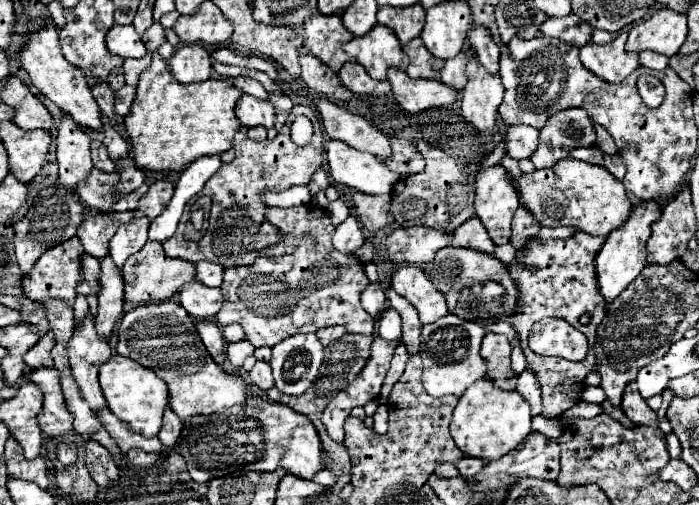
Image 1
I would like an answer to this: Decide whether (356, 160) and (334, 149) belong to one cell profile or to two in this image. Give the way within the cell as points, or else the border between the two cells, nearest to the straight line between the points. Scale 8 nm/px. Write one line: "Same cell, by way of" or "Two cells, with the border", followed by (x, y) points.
Same cell, by way of (345, 154)

